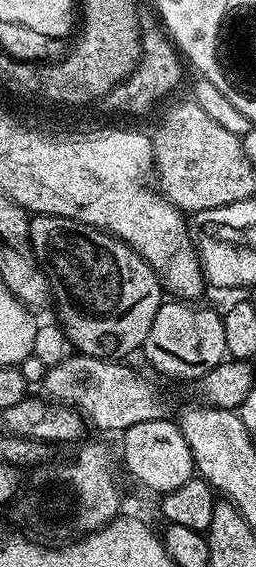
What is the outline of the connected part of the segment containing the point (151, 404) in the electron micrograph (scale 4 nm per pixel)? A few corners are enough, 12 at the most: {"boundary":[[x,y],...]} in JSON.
{"boundary":[[72,355],[44,399],[124,434],[166,419],[164,398],[125,362]]}

